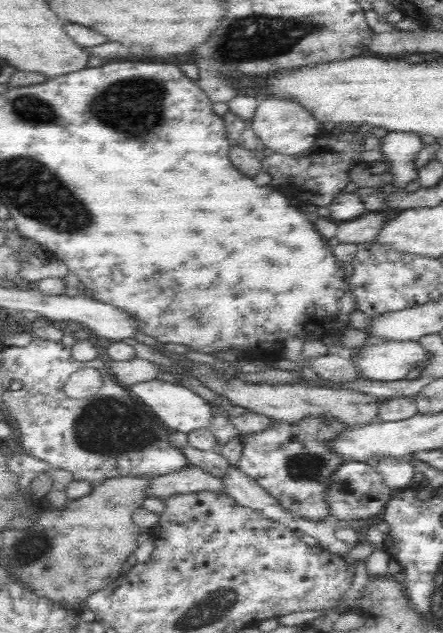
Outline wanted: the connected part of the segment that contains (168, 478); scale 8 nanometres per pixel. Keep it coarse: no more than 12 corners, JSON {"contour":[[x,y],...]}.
{"contour":[[185,465],[153,478],[148,497],[223,491],[214,475]]}

